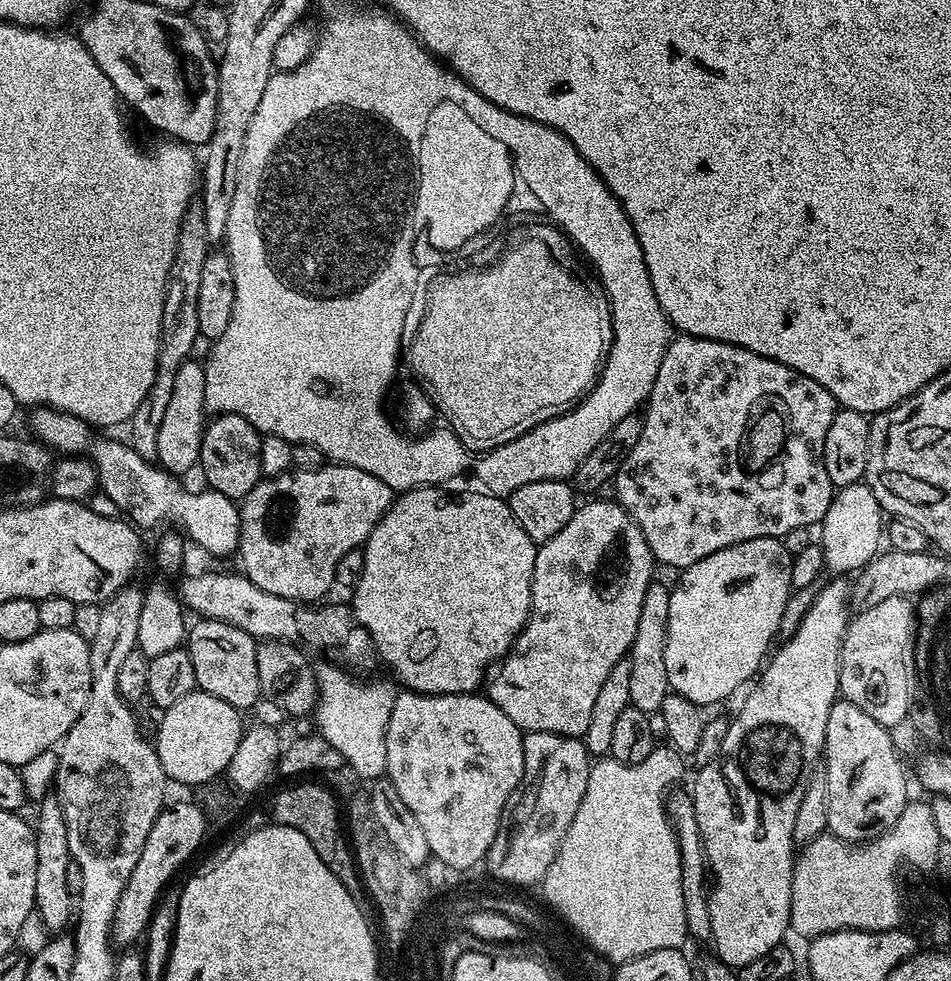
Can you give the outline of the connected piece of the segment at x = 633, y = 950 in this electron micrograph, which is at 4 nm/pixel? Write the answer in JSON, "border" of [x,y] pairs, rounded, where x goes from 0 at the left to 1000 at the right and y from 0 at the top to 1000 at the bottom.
{"border":[[[692,760],[683,769],[683,773],[679,773],[679,777],[670,779],[655,779],[642,773],[628,774],[620,785],[620,797],[616,797],[616,809],[612,809],[612,822],[608,822],[608,830],[604,830],[604,838],[599,838],[599,846],[595,846],[595,854],[591,854],[591,862],[583,879],[578,879],[578,887],[570,898],[570,913],[579,914],[584,922],[596,931],[601,941],[606,942],[606,945],[614,949],[614,953],[627,962],[628,966],[635,967],[635,970],[648,976],[650,981],[666,979],[675,972],[683,972],[688,968],[715,966],[718,958],[725,957],[721,928],[717,919],[717,875],[711,851],[707,849],[707,839],[702,837],[702,827],[698,825],[698,812],[718,796],[715,794],[719,791],[719,775],[720,772],[706,760]]]}

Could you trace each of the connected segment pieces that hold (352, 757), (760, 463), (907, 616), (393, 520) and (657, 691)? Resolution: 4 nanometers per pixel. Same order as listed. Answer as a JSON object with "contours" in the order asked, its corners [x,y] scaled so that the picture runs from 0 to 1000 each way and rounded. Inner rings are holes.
{"contours":[[[[333,676],[330,681],[331,745],[347,756],[355,769],[360,769],[363,780],[367,784],[370,782],[372,790],[380,791],[386,797],[394,797],[406,788],[406,740],[410,736],[410,724],[414,724],[417,706],[411,705],[404,697],[373,693],[365,680],[353,677]]],[[[712,341],[705,350],[696,365],[696,373],[692,373],[692,385],[688,385],[688,393],[683,398],[679,415],[675,423],[675,446],[667,454],[667,459],[658,463],[658,471],[650,479],[646,490],[646,509],[654,515],[658,524],[671,532],[675,544],[679,548],[679,557],[683,557],[686,570],[691,576],[699,575],[702,579],[718,581],[730,577],[738,569],[759,561],[763,557],[776,552],[788,551],[789,548],[814,547],[823,548],[831,540],[852,538],[866,529],[872,519],[878,497],[873,491],[873,485],[866,474],[866,452],[869,438],[873,438],[873,430],[877,430],[877,422],[881,418],[878,406],[856,385],[842,379],[836,379],[822,369],[814,369],[804,363],[793,361],[783,355],[777,355],[763,349],[743,347],[733,343]]],[[[956,609],[932,610],[932,614],[923,614],[923,618],[901,623],[892,633],[883,664],[883,709],[911,724],[911,728],[915,728],[915,732],[923,735],[928,742],[941,743],[941,738],[954,732],[955,721],[959,718],[961,685],[957,680],[957,667],[962,663],[962,654],[963,621]]],[[[451,495],[448,497],[432,497],[429,502],[420,503],[413,509],[406,524],[393,536],[393,540],[387,545],[381,558],[383,572],[381,573],[381,585],[376,589],[373,599],[369,600],[370,616],[368,623],[370,631],[377,639],[387,645],[388,653],[394,668],[404,672],[404,677],[425,696],[426,702],[435,705],[445,705],[448,709],[487,709],[502,704],[501,701],[510,696],[511,684],[538,662],[543,647],[551,641],[551,635],[555,633],[555,623],[559,617],[559,590],[562,589],[562,569],[565,556],[545,536],[545,528],[536,520],[533,509],[518,506],[512,501],[484,502],[481,506],[474,506],[467,502],[466,496]]],[[[687,593],[675,613],[675,626],[671,630],[671,646],[667,646],[665,664],[658,672],[662,675],[664,721],[679,727],[693,726],[696,712],[705,704],[700,691],[700,642],[705,634],[705,599],[700,594]]]]}

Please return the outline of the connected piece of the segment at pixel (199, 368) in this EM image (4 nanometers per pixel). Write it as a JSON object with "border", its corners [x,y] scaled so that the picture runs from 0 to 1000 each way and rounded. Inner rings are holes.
{"border":[[[206,365],[193,367],[187,373],[187,381],[183,381],[183,398],[179,402],[179,410],[175,414],[175,422],[170,425],[170,434],[166,438],[166,459],[163,472],[182,485],[192,486],[197,477],[205,478],[210,471],[212,446],[217,431],[217,381],[213,370]]]}

